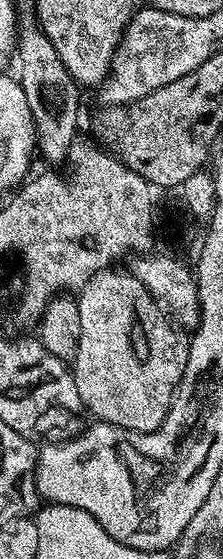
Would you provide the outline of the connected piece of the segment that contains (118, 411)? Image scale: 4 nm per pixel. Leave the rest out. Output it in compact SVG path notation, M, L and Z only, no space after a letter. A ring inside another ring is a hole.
M109 270L94 274L94 278L90 278L90 282L86 282L86 286L80 289L78 293L77 306L78 315L81 318L81 337L78 340L77 352L75 359L71 361L72 377L78 386L78 394L82 398L84 408L92 411L97 421L105 424L113 424L119 428L126 430L134 430L135 432L153 432L158 426L162 426L162 422L166 418L166 414L170 410L170 402L172 395L176 392L176 387L180 377L186 370L186 358L188 350L185 341L180 341L181 333L174 327L173 321L169 319L163 308L158 306L158 302L152 296L146 285L132 275L128 270L116 272L120 270ZM92 376L108 376L108 380L92 380Z

